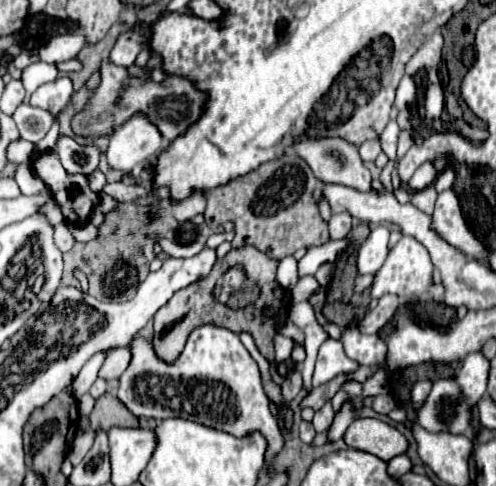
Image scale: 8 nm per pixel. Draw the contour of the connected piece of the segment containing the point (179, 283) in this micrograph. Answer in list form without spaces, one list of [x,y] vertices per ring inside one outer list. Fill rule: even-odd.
[[[203,249],[201,253],[189,257],[189,259],[175,259],[175,257],[169,257],[163,261],[163,267],[157,271],[157,273],[149,273],[147,279],[141,283],[137,295],[131,299],[131,301],[125,301],[125,303],[101,303],[93,297],[89,297],[89,307],[93,307],[97,313],[103,315],[103,323],[99,329],[93,331],[93,335],[89,335],[85,341],[71,345],[69,347],[69,353],[71,355],[71,381],[77,377],[77,373],[81,371],[81,367],[85,365],[85,361],[99,353],[99,351],[107,351],[107,349],[113,349],[113,347],[125,347],[131,343],[131,339],[145,327],[147,321],[153,319],[153,315],[157,313],[157,309],[161,309],[171,297],[173,293],[177,293],[179,289],[195,283],[197,279],[203,279],[209,275],[213,263],[217,261],[217,255],[215,255],[215,249]]]

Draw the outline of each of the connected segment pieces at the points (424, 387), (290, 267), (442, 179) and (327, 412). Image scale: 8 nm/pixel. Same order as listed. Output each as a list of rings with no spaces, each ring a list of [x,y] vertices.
[[[419,381],[419,383],[413,387],[411,397],[413,397],[413,405],[415,405],[415,409],[425,401],[425,395],[429,393],[429,387],[431,387],[431,381]]]
[[[287,255],[285,259],[281,259],[279,263],[279,271],[277,271],[277,281],[281,283],[281,287],[285,287],[285,291],[291,291],[293,285],[297,283],[297,261],[293,255]]]
[[[447,167],[445,171],[441,171],[439,175],[437,175],[437,179],[435,179],[435,189],[437,189],[437,193],[441,193],[441,191],[445,191],[445,189],[451,189],[453,187],[453,181],[455,181],[455,171],[453,171],[453,167]]]
[[[325,403],[319,411],[315,411],[315,415],[313,415],[313,427],[315,427],[315,431],[317,433],[323,433],[323,431],[327,431],[329,429],[329,423],[333,421],[333,415],[335,415],[335,411],[333,411],[333,407],[331,407],[331,403]]]

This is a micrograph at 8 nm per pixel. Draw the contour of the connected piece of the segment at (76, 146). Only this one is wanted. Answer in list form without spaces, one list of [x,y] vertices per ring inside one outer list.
[[[61,137],[57,139],[53,153],[59,157],[61,165],[65,167],[65,173],[89,175],[97,169],[99,153],[105,151],[107,143],[109,139],[91,139],[91,143],[79,143],[71,137]]]

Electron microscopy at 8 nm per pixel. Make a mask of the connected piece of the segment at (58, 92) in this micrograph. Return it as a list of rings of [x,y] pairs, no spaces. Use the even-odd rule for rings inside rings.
[[[59,77],[53,83],[37,87],[31,95],[31,105],[33,107],[45,107],[45,109],[53,111],[53,115],[57,115],[69,103],[71,93],[73,93],[71,79],[69,77]]]

